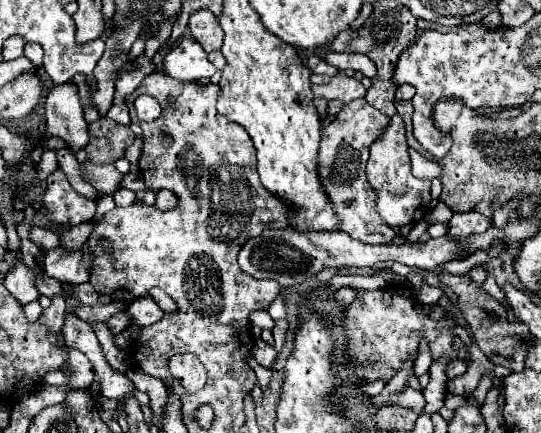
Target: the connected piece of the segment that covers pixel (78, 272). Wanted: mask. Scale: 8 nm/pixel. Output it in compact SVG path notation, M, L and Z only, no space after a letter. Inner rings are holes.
M54 248L44 254L44 274L60 280L60 282L72 282L82 284L88 280L88 272L82 266L82 252L70 252L64 254L62 248Z

